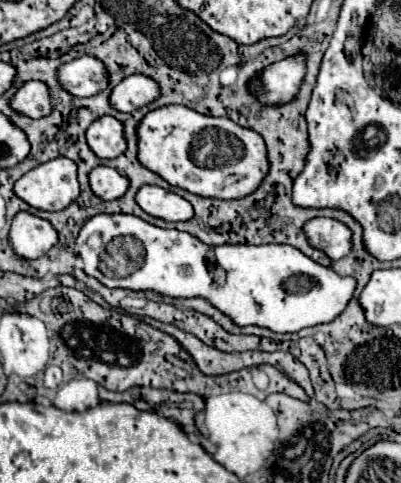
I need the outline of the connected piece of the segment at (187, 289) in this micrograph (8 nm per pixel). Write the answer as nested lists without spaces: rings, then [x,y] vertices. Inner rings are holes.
[[[96,214],[80,230],[76,238],[78,256],[84,262],[84,274],[96,278],[106,288],[152,290],[172,298],[204,298],[236,326],[262,326],[272,332],[298,332],[308,326],[332,322],[352,298],[356,280],[338,276],[332,268],[324,268],[304,256],[300,250],[286,244],[262,246],[208,246],[196,236],[180,230],[164,230],[130,214]],[[208,252],[214,252],[214,268],[208,262]]]

